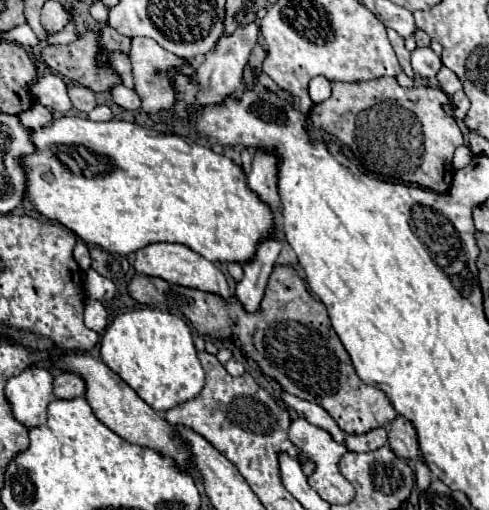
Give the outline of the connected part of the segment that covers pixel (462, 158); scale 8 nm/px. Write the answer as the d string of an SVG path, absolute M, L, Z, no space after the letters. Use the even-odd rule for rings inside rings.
M460 147L460 149L456 149L456 153L454 153L454 169L462 169L464 165L468 165L468 161L470 161L470 157L472 157L472 153L470 153L470 149L468 147Z

